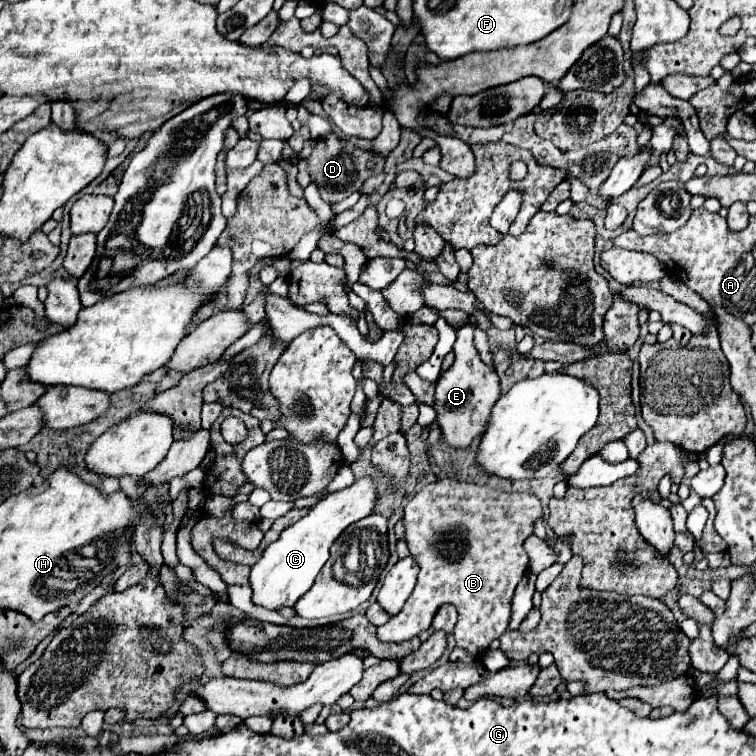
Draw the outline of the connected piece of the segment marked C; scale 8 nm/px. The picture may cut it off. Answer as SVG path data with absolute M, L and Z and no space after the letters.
M360 478L350 488L332 492L324 496L310 512L300 518L296 524L288 526L280 532L278 540L272 542L258 564L250 570L250 588L252 588L252 602L266 610L280 610L286 606L294 606L298 598L302 598L310 586L314 584L318 572L328 560L328 548L332 542L360 518L372 514L376 504L376 484L372 478Z

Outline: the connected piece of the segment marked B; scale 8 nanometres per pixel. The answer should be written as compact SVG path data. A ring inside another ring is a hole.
M442 478L434 484L420 488L416 496L404 506L402 516L406 530L404 540L408 544L410 556L420 566L418 582L402 612L378 628L378 640L388 644L402 644L428 630L440 606L454 604L458 610L458 620L453 632L457 646L468 650L472 656L484 654L490 642L500 638L500 634L508 628L510 600L518 582L528 572L530 564L530 558L524 550L524 542L534 532L534 522L538 518L542 518L542 504L534 494L502 492L490 486L458 482L450 478Z

